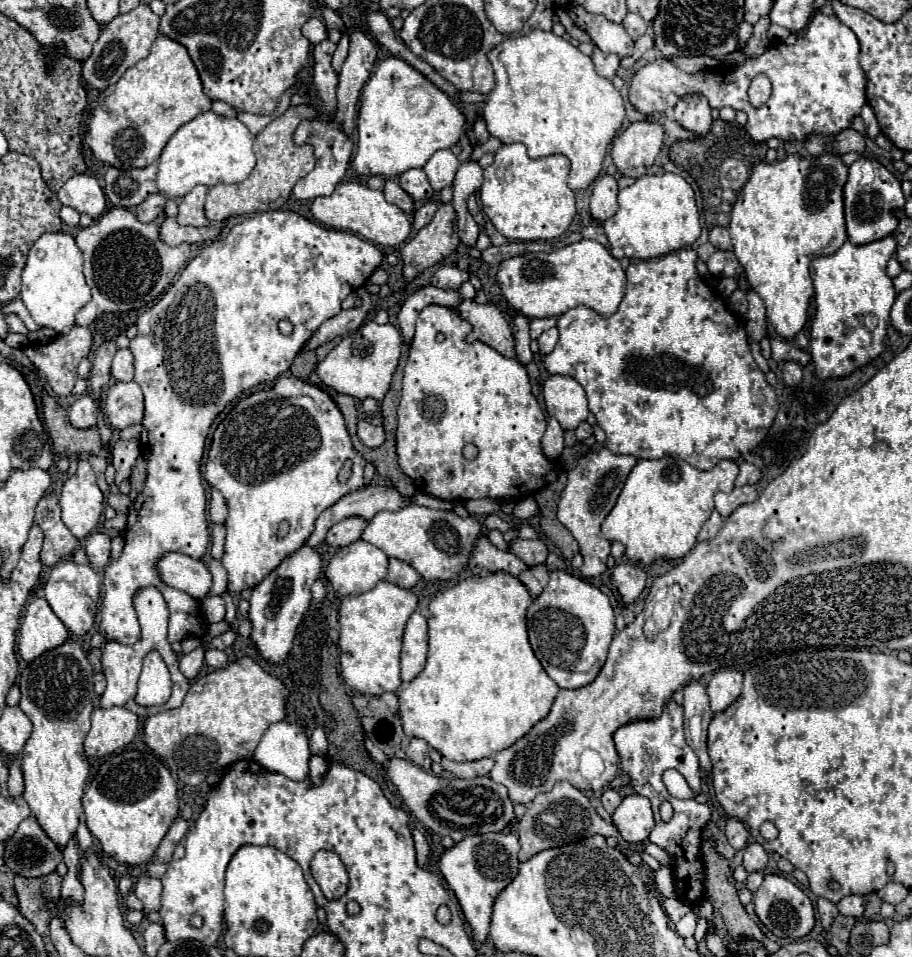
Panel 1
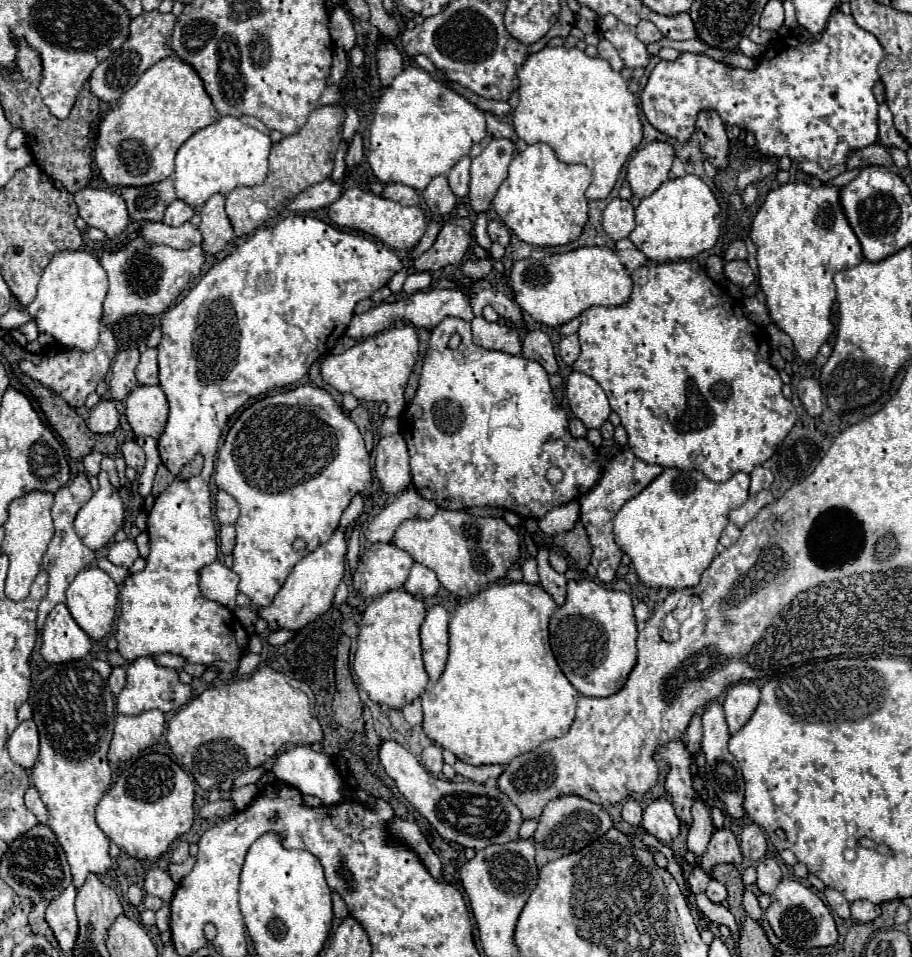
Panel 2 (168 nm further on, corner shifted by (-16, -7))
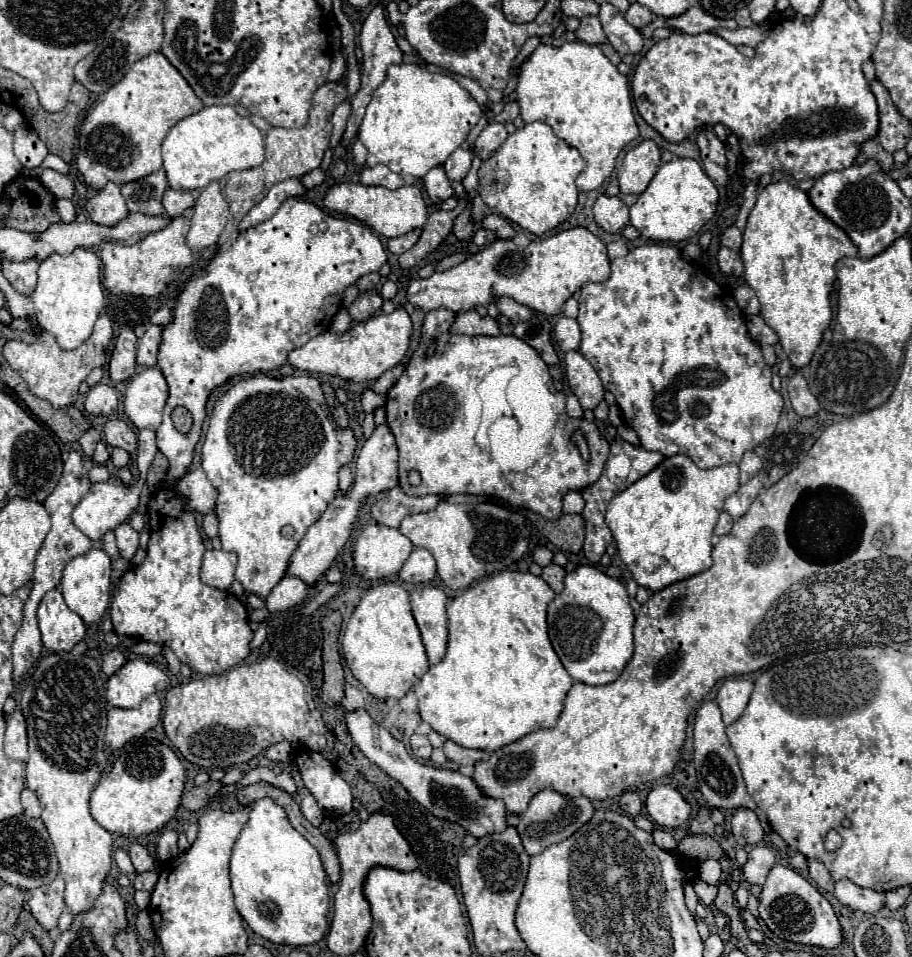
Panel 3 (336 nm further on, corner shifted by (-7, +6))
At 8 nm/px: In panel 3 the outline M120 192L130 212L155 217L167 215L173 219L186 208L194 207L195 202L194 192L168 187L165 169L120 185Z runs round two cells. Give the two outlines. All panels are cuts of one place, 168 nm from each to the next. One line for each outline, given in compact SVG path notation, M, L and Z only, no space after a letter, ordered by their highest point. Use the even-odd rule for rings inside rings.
M160 169L144 178L120 185L120 192L125 198L130 212L158 217L166 215L162 206L162 196L168 187L165 169Z
M166 187L166 193L162 196L162 206L167 217L171 219L181 216L186 208L194 207L195 194L190 190L175 190Z

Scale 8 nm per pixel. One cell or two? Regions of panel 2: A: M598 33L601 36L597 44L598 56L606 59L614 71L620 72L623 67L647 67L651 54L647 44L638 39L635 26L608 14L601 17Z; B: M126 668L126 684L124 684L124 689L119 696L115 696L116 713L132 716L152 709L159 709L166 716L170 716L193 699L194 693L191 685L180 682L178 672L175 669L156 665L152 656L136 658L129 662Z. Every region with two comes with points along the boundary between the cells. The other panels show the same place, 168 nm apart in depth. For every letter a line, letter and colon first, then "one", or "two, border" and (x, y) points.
A: two, border (601, 37), (603, 36), (614, 47), (625, 66)
B: one

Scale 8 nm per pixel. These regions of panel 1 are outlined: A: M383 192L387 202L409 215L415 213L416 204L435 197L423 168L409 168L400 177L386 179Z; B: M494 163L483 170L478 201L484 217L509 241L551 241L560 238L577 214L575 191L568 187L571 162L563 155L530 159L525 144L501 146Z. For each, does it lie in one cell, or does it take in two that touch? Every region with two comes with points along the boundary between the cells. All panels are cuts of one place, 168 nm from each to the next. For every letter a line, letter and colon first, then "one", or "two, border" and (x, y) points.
A: two, border (396, 178), (397, 183), (416, 203)
B: one

